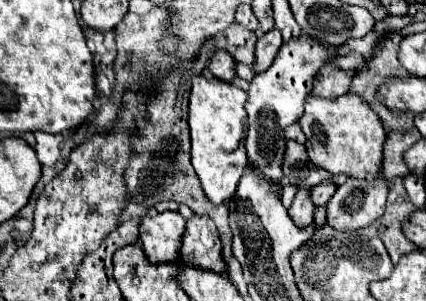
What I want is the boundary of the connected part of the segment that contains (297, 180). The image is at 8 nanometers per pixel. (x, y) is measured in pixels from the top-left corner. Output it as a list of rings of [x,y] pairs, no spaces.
[[[287,141],[287,151],[283,159],[283,171],[285,171],[285,181],[297,187],[313,187],[331,177],[329,171],[315,167],[309,163],[307,149],[305,145],[297,141]]]

